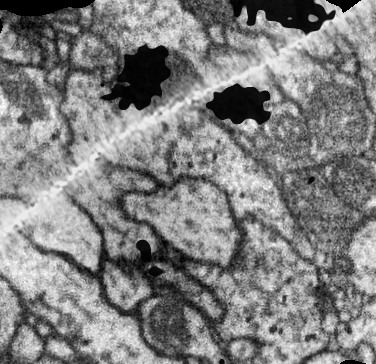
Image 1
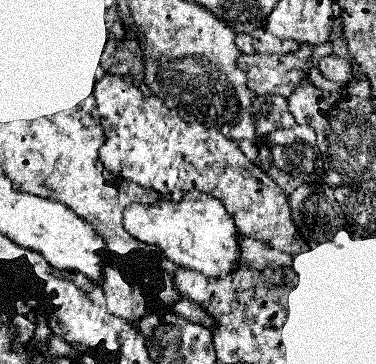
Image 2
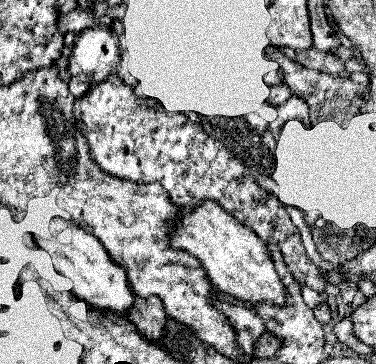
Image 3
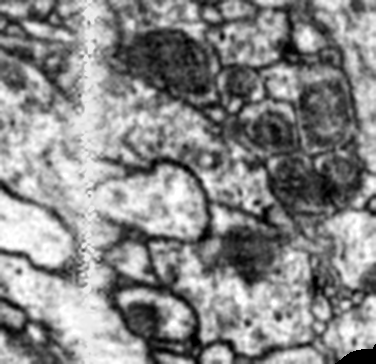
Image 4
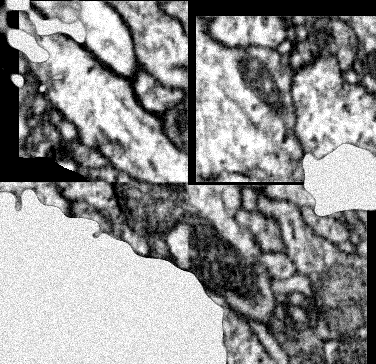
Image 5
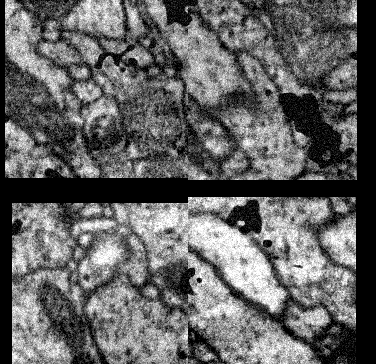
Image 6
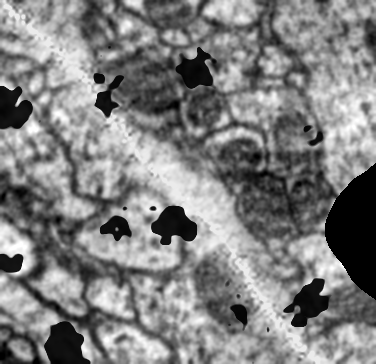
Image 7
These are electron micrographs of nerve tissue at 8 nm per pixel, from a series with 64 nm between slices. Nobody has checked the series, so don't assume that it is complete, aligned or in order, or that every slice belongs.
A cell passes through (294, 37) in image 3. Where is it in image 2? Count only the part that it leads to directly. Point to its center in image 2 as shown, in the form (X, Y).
(305, 15)

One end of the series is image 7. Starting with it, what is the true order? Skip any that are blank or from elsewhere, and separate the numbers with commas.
7, 4, 2, 1, 5, 6, 3

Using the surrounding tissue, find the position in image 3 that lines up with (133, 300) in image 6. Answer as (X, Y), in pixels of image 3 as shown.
(121, 98)

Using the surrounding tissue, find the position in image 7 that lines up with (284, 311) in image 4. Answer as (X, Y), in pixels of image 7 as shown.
(271, 345)

